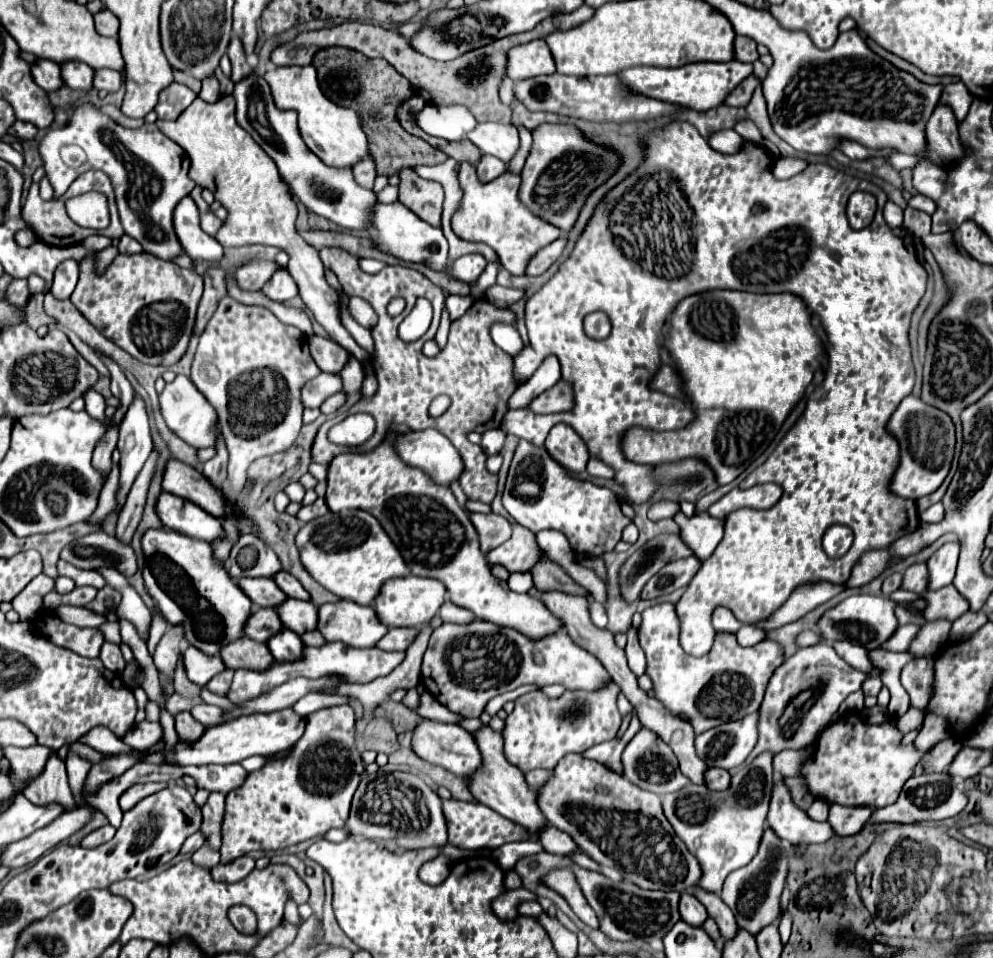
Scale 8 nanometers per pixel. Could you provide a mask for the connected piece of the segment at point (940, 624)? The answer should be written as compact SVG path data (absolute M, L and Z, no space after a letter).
M935 620L935 622L925 622L921 632L917 634L917 638L913 640L909 652L913 652L917 658L931 658L933 652L937 652L951 630L951 622L949 620Z

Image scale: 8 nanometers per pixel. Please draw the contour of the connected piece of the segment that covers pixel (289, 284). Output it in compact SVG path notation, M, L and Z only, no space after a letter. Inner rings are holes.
M277 270L271 278L271 282L267 282L261 292L273 300L273 302L287 302L291 298L295 298L299 294L295 280L291 278L291 274L287 270Z

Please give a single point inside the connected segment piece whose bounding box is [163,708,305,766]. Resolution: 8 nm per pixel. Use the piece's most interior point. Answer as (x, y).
(263, 734)

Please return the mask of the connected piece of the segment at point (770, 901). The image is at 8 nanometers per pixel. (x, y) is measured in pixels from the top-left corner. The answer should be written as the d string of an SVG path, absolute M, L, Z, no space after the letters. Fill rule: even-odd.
M767 828L757 856L741 870L731 872L721 890L721 898L733 910L739 928L751 932L751 936L757 936L757 932L761 932L761 928L765 928L777 920L779 898L781 898L783 886L785 886L785 878L787 878L787 850L783 848L783 842Z

